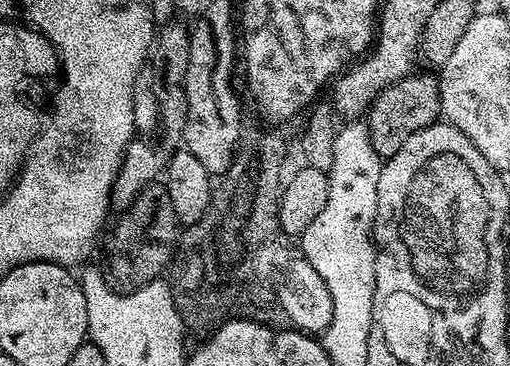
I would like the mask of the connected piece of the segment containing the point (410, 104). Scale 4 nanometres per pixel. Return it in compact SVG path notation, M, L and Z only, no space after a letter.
M411 72L409 77L392 83L386 89L380 91L368 110L365 118L367 130L370 134L370 142L379 157L385 159L396 155L416 131L435 124L442 112L442 100L438 94L438 78L433 72Z

